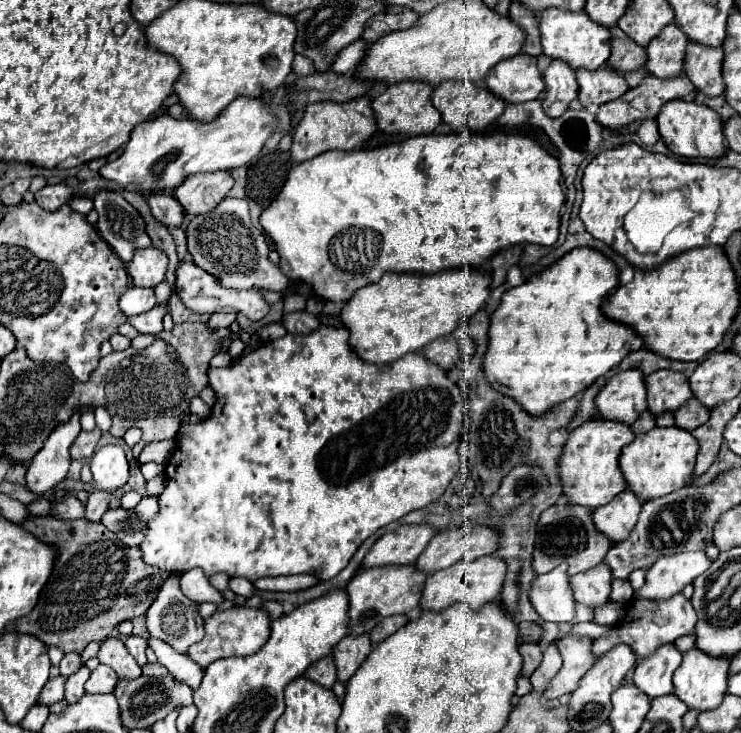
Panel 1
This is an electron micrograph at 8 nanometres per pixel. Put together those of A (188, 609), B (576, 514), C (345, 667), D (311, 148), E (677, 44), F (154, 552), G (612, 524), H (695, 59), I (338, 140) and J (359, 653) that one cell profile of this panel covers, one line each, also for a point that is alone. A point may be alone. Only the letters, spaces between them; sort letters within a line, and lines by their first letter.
A
B
C J
D I
E
F
G
H

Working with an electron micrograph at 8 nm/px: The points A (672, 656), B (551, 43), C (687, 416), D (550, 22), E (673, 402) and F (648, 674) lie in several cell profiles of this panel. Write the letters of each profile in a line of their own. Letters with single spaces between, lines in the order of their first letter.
A F
B D
C
E

